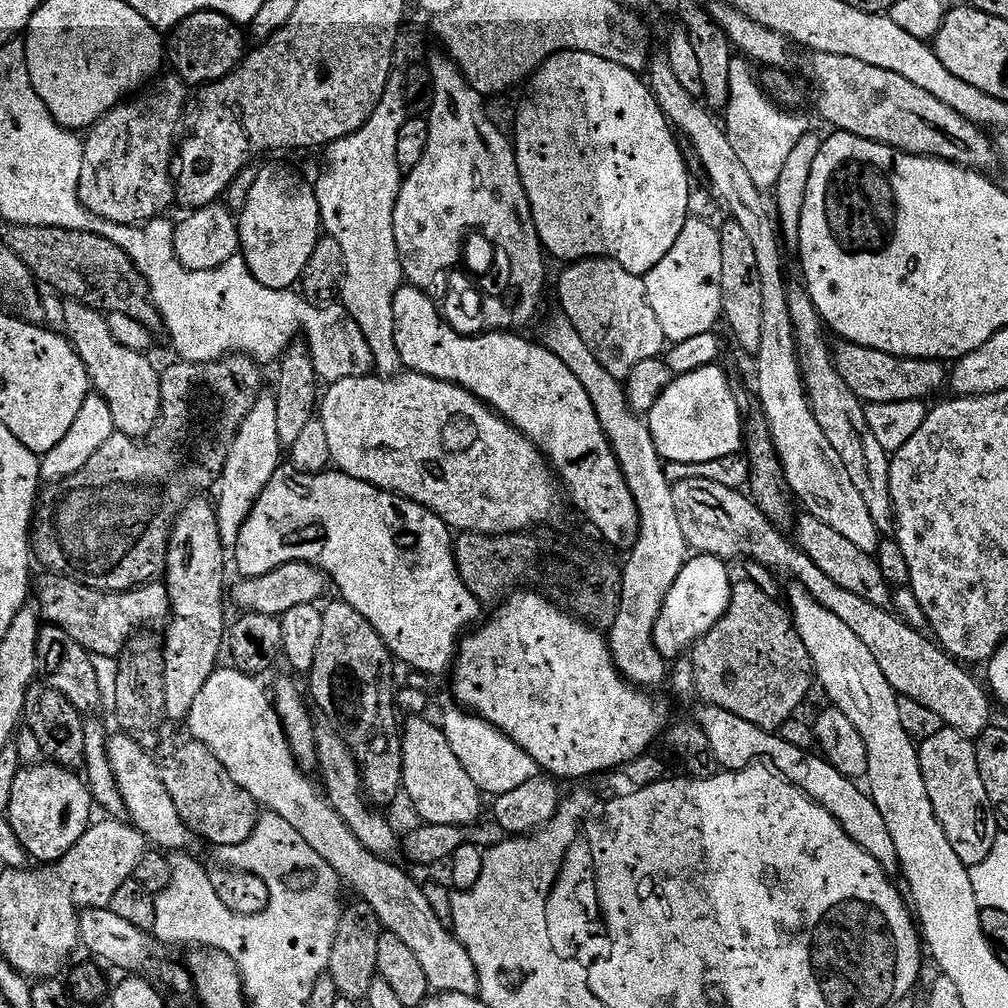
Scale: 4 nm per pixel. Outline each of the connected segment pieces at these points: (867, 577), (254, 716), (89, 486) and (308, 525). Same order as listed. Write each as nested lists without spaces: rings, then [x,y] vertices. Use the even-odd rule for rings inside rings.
[[[807,514],[799,517],[794,528],[794,540],[800,551],[806,554],[806,558],[810,558],[810,562],[814,562],[814,566],[818,566],[818,570],[822,570],[826,578],[838,582],[842,590],[850,590],[850,594],[866,598],[870,606],[889,607],[894,592],[886,582],[886,578],[882,578],[880,563],[876,561],[873,553],[858,550],[858,546],[854,546],[854,542],[850,542],[847,538],[842,538],[838,530],[833,530],[831,526],[826,526],[826,522]]]
[[[235,666],[224,667],[217,667],[210,674],[206,686],[202,686],[198,698],[194,698],[194,706],[186,721],[186,727],[192,731],[191,739],[195,743],[205,744],[214,754],[214,758],[222,762],[226,774],[230,774],[230,778],[234,778],[234,782],[238,782],[238,786],[242,786],[246,794],[254,797],[261,809],[278,814],[278,818],[290,822],[290,826],[294,826],[294,830],[298,830],[298,834],[302,834],[302,838],[310,842],[311,848],[318,850],[318,858],[326,858],[326,862],[340,875],[345,885],[352,884],[353,890],[360,895],[357,897],[368,904],[374,914],[378,914],[381,929],[398,934],[398,938],[402,938],[402,942],[406,942],[406,946],[414,950],[422,971],[426,973],[428,987],[433,993],[476,996],[480,990],[478,970],[474,962],[470,962],[470,954],[466,954],[462,942],[446,926],[442,926],[438,914],[434,914],[430,902],[426,902],[423,887],[419,883],[416,885],[398,865],[392,864],[396,862],[383,856],[375,856],[370,850],[366,850],[366,846],[362,846],[362,842],[358,842],[358,838],[354,838],[350,826],[342,822],[342,818],[328,803],[327,795],[317,785],[316,789],[308,781],[311,779],[304,769],[296,765],[284,727],[276,713],[273,697],[264,693],[263,686],[259,684],[261,681],[246,672],[238,671]]]
[[[229,354],[224,357],[223,360],[216,361],[215,364],[185,364],[183,362],[175,362],[176,364],[172,364],[169,366],[168,369],[163,369],[160,372],[160,385],[162,385],[162,402],[164,403],[163,409],[160,413],[160,421],[159,423],[164,426],[164,440],[168,444],[177,444],[176,452],[174,449],[171,448],[168,444],[144,444],[148,442],[141,442],[139,439],[125,436],[123,434],[117,434],[109,438],[106,442],[106,446],[102,446],[102,450],[98,450],[98,454],[94,454],[94,458],[90,458],[90,462],[88,465],[83,468],[82,470],[78,470],[78,474],[74,474],[70,478],[66,478],[65,480],[58,480],[52,483],[49,483],[47,487],[43,489],[39,493],[38,496],[38,507],[34,513],[34,523],[30,529],[30,539],[32,542],[32,551],[34,553],[35,559],[40,559],[40,564],[44,567],[44,570],[47,570],[49,573],[55,574],[57,576],[65,576],[66,578],[70,578],[74,582],[78,582],[82,586],[86,586],[87,588],[93,588],[94,590],[98,590],[99,592],[131,592],[134,588],[139,588],[145,584],[153,583],[157,579],[156,576],[165,571],[168,567],[168,544],[172,541],[172,530],[176,525],[176,520],[180,517],[180,512],[185,508],[185,506],[195,497],[197,494],[203,493],[200,492],[203,488],[208,488],[211,486],[213,487],[214,484],[214,472],[212,476],[212,468],[208,464],[199,464],[198,461],[195,460],[194,457],[191,456],[188,452],[220,452],[220,454],[226,454],[229,452],[232,447],[234,446],[234,438],[238,434],[238,430],[242,426],[242,422],[246,422],[246,418],[250,414],[250,410],[256,405],[256,400],[262,395],[262,388],[260,388],[260,372],[256,367],[258,367],[257,361],[253,359],[251,356],[246,356],[243,354]]]
[[[291,466],[277,468],[242,526],[234,555],[239,575],[244,578],[265,576],[290,562],[313,564],[336,583],[339,599],[354,606],[378,630],[393,657],[416,672],[440,676],[445,671],[445,675],[453,667],[462,637],[481,619],[481,601],[458,574],[454,532],[448,523],[413,500],[383,492],[339,470],[302,472]]]

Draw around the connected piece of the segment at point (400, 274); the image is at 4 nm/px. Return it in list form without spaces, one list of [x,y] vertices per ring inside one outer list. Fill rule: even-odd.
[[[394,74],[389,78],[384,96],[378,102],[372,117],[354,134],[327,145],[328,169],[321,174],[320,181],[315,181],[314,184],[323,231],[336,239],[338,246],[342,246],[344,255],[344,286],[340,290],[339,299],[344,309],[354,318],[354,322],[358,322],[370,346],[375,371],[387,377],[397,375],[402,368],[398,342],[394,342],[394,294],[398,294],[405,279],[398,246],[394,242],[394,206],[400,197],[402,183],[398,134],[409,119],[410,113],[404,101],[404,76]]]

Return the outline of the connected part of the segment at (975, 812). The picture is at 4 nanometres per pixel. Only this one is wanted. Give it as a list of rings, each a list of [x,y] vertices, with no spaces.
[[[945,727],[934,738],[919,745],[922,782],[926,782],[926,794],[930,794],[930,806],[946,830],[954,854],[969,866],[980,864],[990,854],[998,835],[998,821],[992,803],[982,786],[982,774],[978,770],[975,743],[969,737]]]

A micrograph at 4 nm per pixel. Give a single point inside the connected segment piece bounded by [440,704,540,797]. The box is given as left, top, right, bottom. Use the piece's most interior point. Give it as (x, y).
(472, 739)

